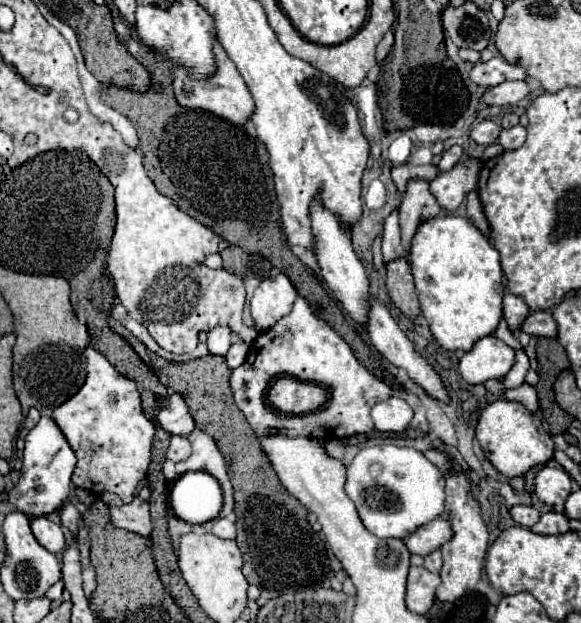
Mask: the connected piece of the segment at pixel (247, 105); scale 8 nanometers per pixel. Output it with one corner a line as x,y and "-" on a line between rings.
219,42
213,44
213,52
215,52
215,58
217,58
217,74
211,76
209,80
191,80
183,68
175,68
175,80
173,80
173,88
175,88
175,100
179,106
183,108
201,108
201,110
207,110
235,126
245,126
251,116
255,114
255,102
253,102
253,96
251,92
247,90
243,78
239,76
235,64
229,60
229,56
225,54
225,50
221,48

